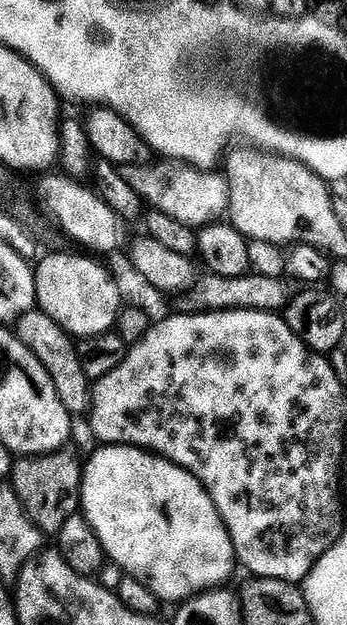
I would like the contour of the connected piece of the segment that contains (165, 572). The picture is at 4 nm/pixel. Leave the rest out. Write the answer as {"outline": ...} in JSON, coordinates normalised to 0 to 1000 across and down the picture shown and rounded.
{"outline":[[[303,712],[280,715],[268,725],[268,733],[248,736],[239,744],[239,762],[233,766],[233,814],[239,826],[262,837],[262,843],[285,856],[285,862],[303,877],[305,893],[317,899],[329,898],[343,909],[369,922],[401,926],[401,933],[412,933],[441,950],[467,963],[510,962],[507,965],[530,965],[548,955],[582,947],[599,946],[617,939],[637,939],[651,934],[648,930],[660,923],[660,915],[677,906],[677,886],[671,882],[671,864],[660,861],[660,853],[640,837],[634,824],[625,822],[620,805],[597,792],[597,786],[573,771],[542,757],[533,750],[522,750],[499,739],[476,736],[473,731],[450,730],[421,720],[401,718],[389,712]]]}

